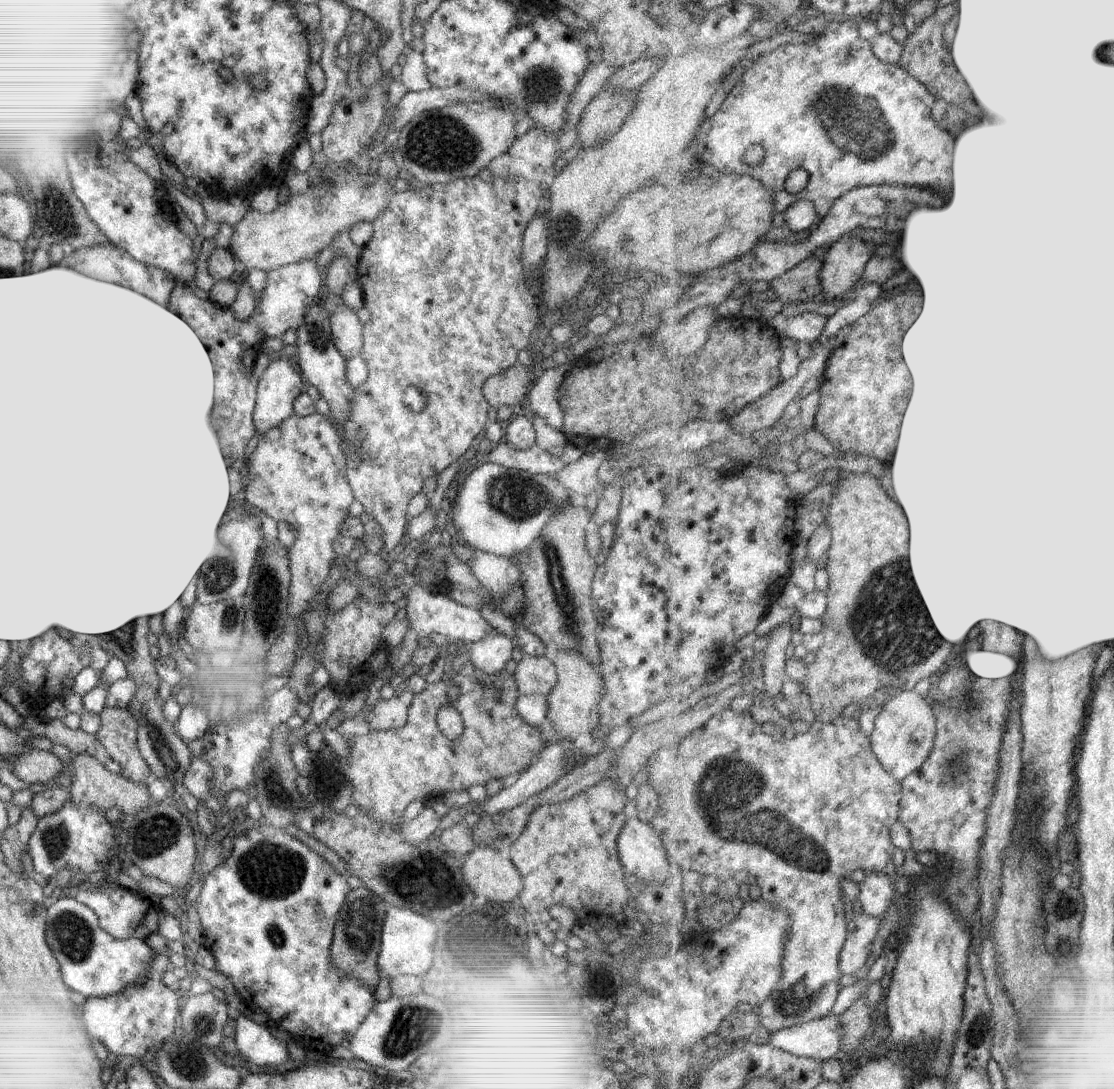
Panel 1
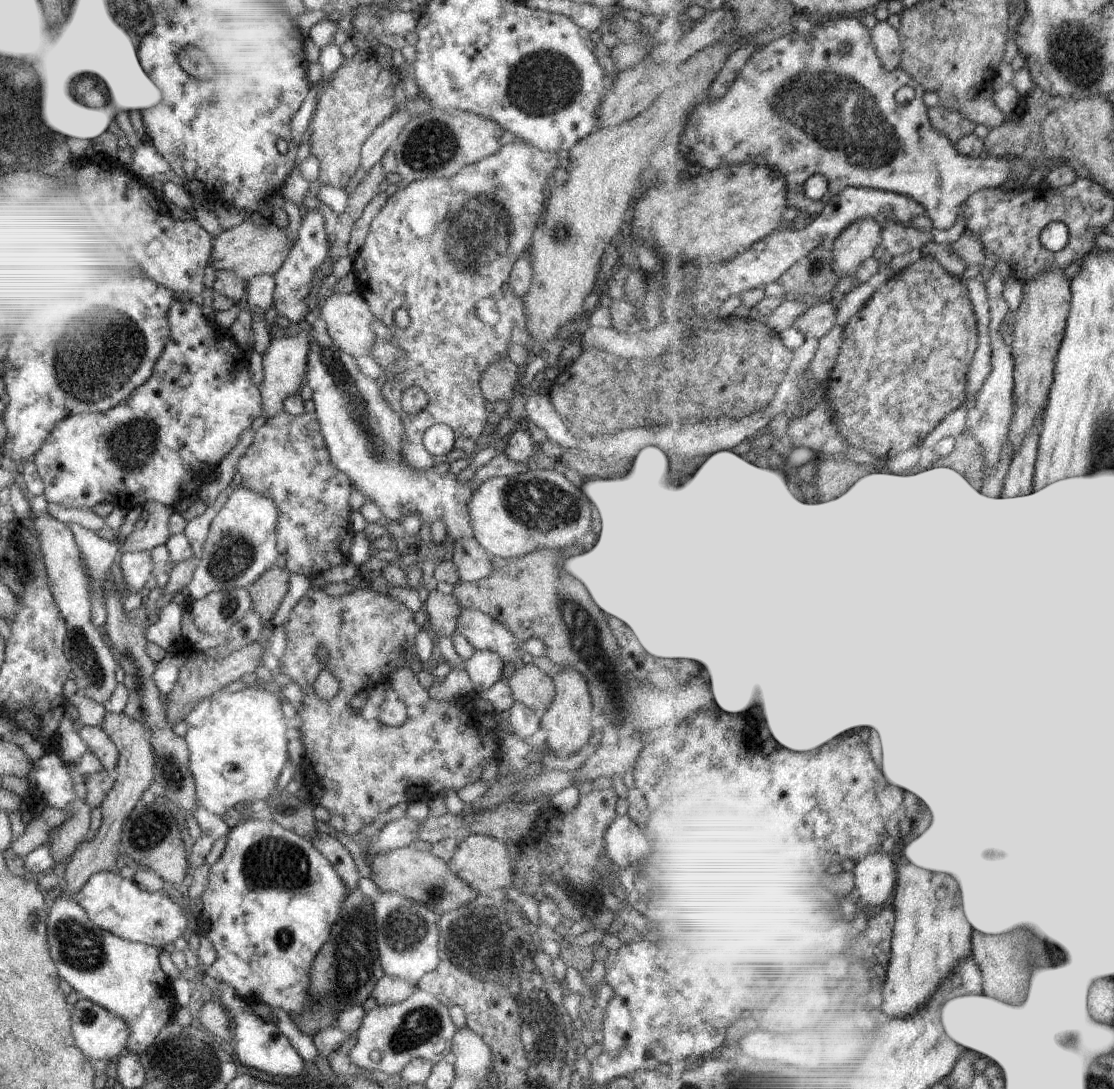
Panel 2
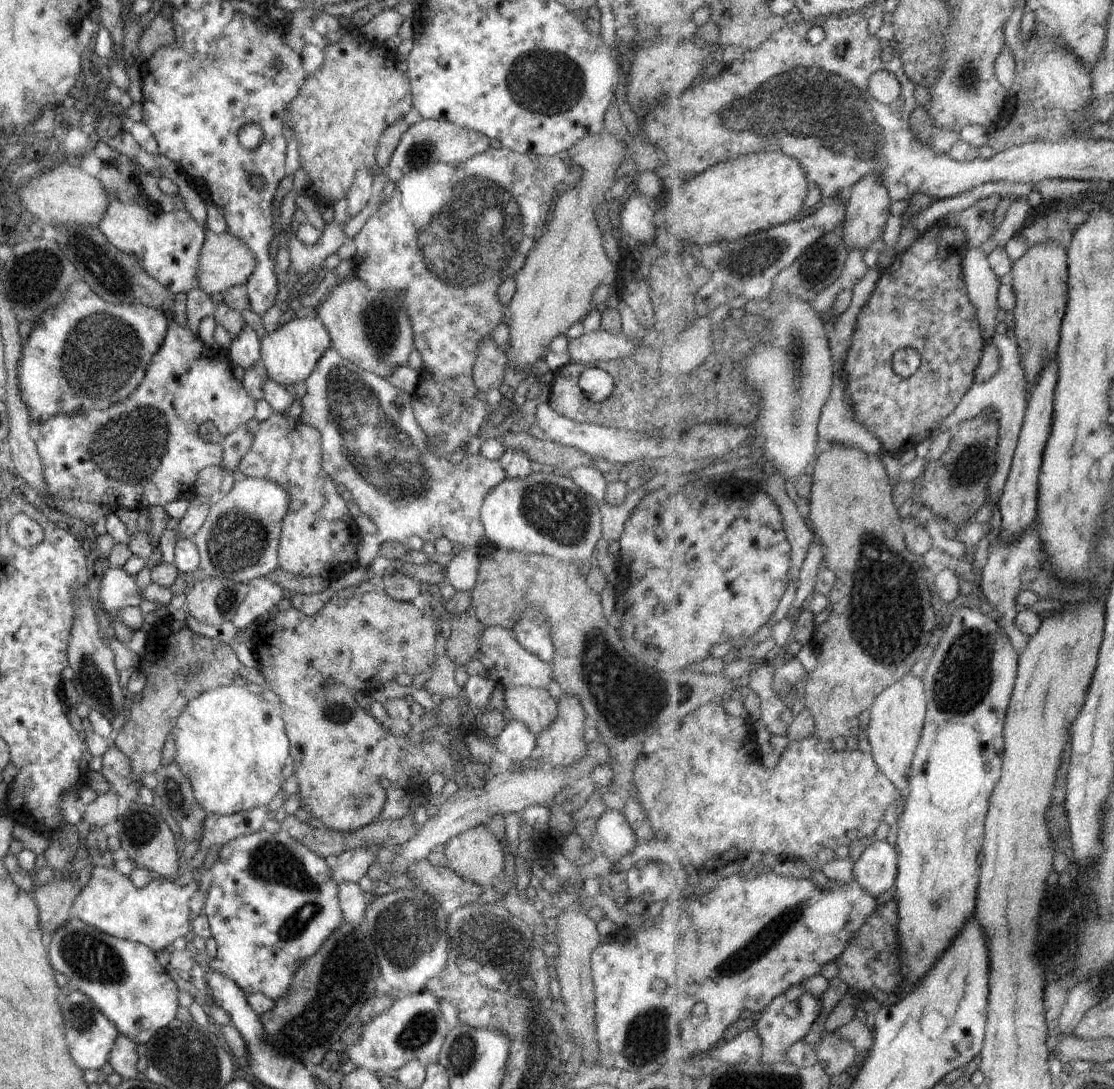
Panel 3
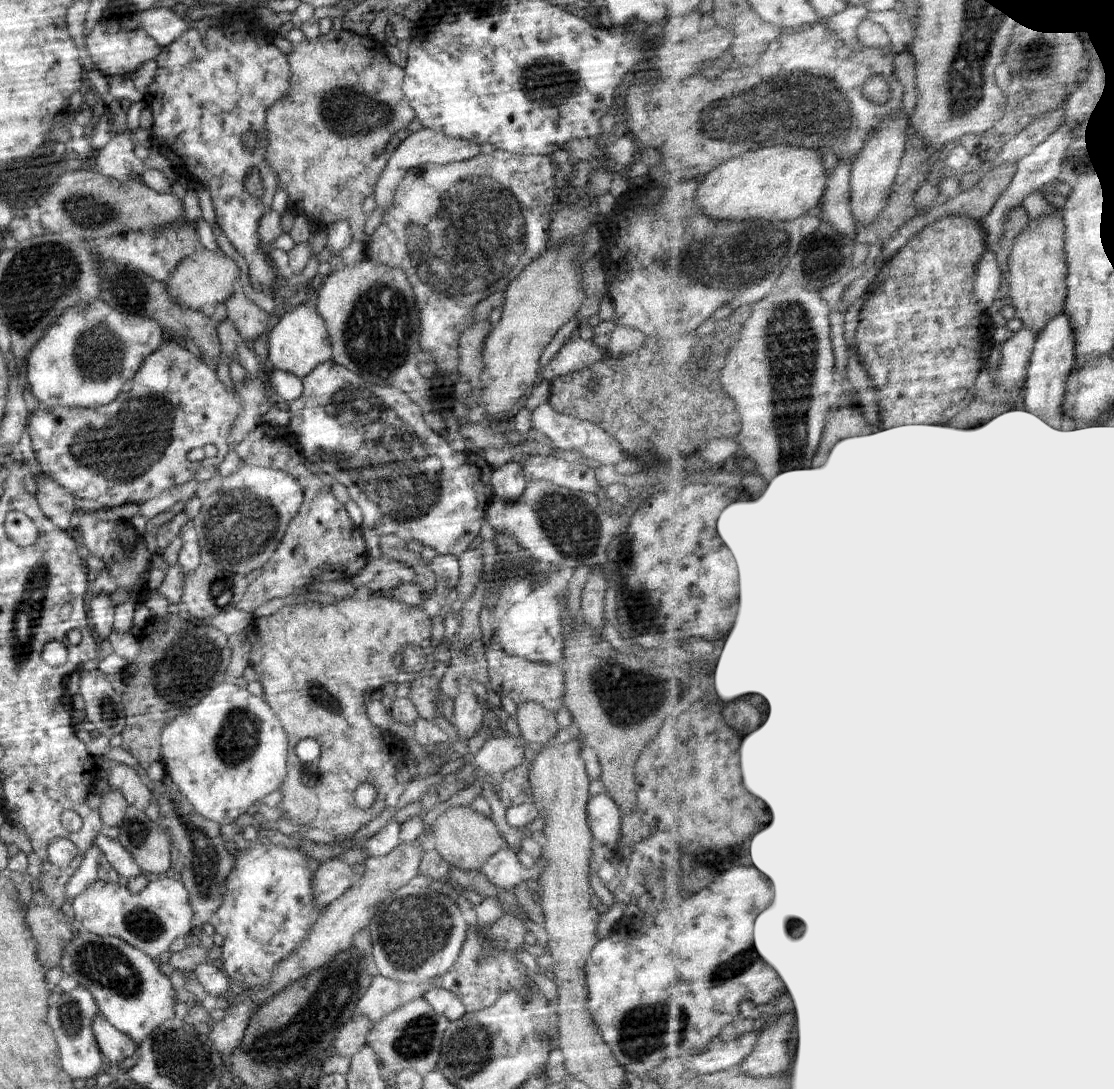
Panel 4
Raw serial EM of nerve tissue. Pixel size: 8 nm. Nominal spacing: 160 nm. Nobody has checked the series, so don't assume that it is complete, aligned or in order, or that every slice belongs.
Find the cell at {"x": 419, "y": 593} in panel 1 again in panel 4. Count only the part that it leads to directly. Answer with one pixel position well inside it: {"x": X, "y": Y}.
{"x": 522, "y": 681}

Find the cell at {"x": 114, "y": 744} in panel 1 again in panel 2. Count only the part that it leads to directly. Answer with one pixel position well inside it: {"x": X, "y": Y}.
{"x": 134, "y": 772}

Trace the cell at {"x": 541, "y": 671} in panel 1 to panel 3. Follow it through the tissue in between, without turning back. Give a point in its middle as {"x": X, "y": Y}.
{"x": 536, "y": 709}

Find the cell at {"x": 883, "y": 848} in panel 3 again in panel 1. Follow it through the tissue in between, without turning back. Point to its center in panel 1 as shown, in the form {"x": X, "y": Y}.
{"x": 875, "y": 895}

